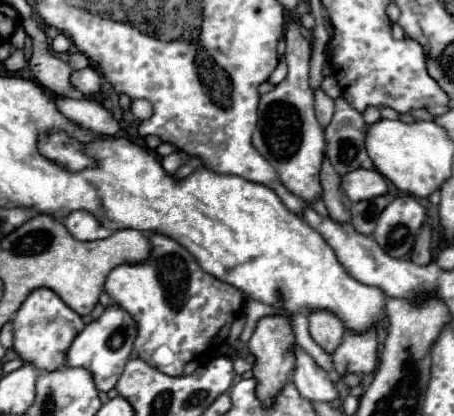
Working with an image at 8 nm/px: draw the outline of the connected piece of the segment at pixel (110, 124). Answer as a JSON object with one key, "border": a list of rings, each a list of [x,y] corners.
{"border":[[[56,96],[54,100],[56,100],[58,108],[62,110],[62,114],[66,114],[66,118],[70,118],[72,122],[78,122],[80,126],[86,126],[88,130],[92,130],[96,134],[114,136],[114,134],[120,132],[118,120],[102,104],[90,102],[86,98],[82,98],[82,100],[70,100],[70,98]]]}

